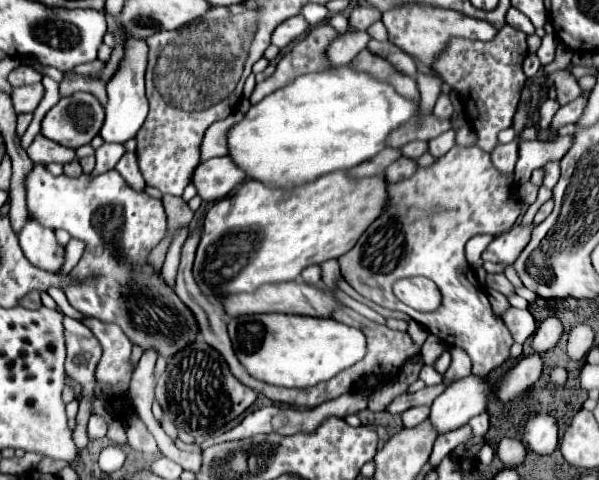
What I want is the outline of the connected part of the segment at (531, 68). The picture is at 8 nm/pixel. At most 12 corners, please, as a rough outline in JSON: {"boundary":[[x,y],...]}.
{"boundary":[[528,55],[522,69],[528,77],[534,77],[540,69],[538,55]]}

